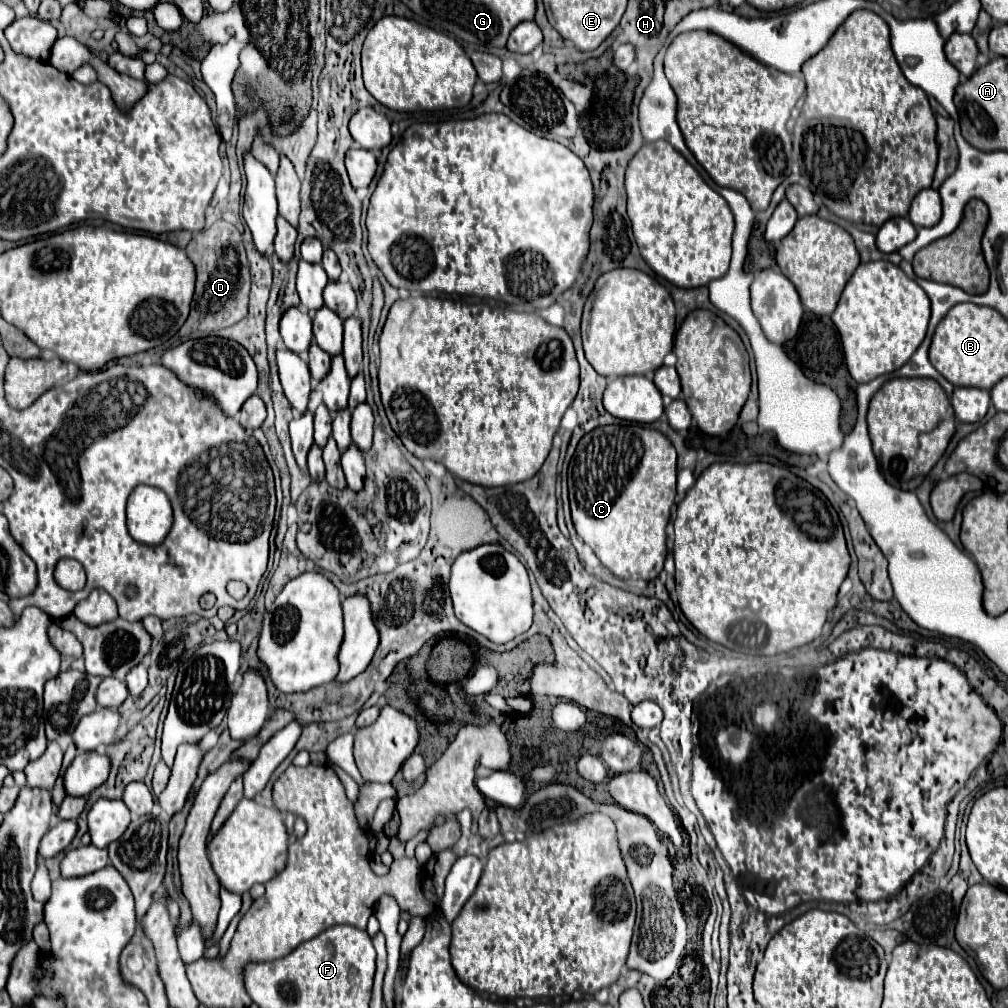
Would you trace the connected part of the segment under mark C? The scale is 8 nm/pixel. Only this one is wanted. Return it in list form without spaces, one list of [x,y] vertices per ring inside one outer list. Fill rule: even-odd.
[[[615,424],[599,426],[581,438],[577,450],[567,468],[569,502],[573,526],[579,538],[591,546],[601,564],[619,578],[641,578],[653,580],[663,570],[667,554],[667,534],[665,526],[669,522],[669,512],[675,500],[675,474],[677,474],[677,454],[667,436],[657,430],[641,428],[635,424]]]

